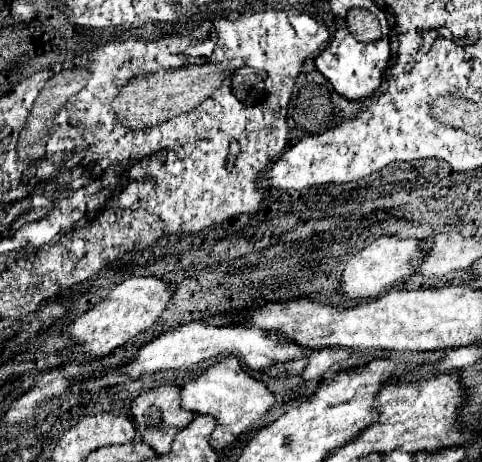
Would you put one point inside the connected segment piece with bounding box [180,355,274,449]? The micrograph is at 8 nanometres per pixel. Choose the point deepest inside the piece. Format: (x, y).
(224, 391)

